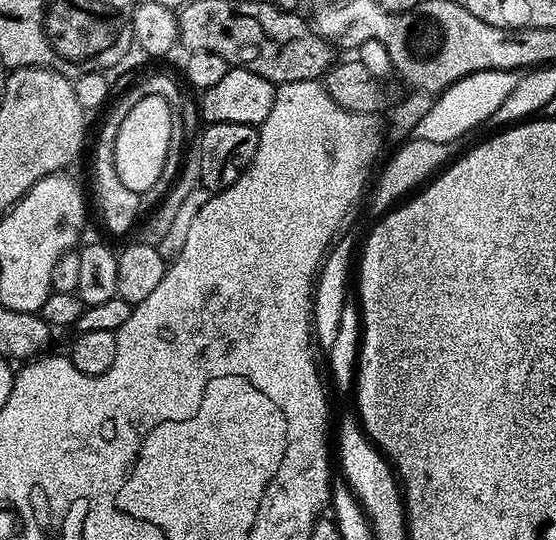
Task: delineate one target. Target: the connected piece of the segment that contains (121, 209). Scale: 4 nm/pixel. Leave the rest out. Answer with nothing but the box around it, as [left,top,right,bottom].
[91,74,175,234]

